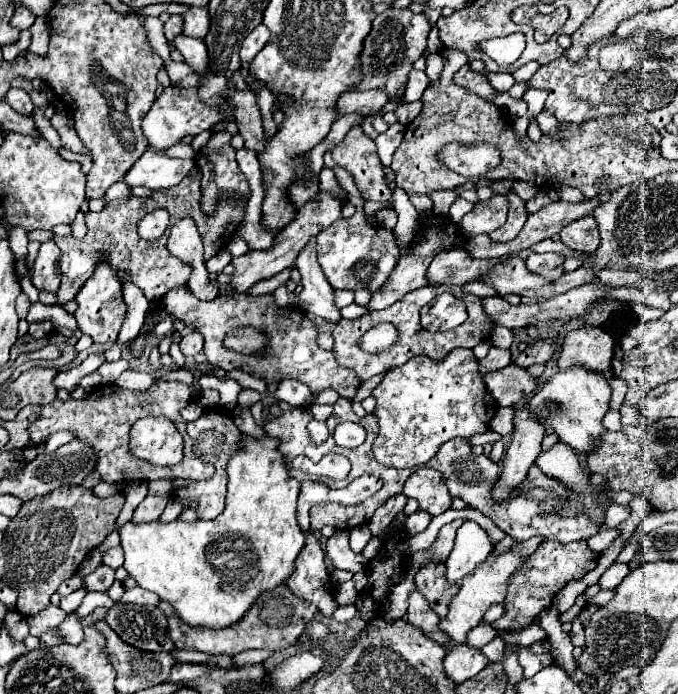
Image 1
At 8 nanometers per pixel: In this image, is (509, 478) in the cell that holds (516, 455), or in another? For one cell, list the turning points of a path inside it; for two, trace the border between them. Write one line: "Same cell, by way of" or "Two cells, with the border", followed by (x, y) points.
Same cell, by way of (513, 467)

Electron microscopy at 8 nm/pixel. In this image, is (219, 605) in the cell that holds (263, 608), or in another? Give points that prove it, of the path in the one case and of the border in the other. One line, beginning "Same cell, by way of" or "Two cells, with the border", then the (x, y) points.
Two cells, with the border (202, 627), (219, 629), (233, 626), (249, 611), (249, 608), (260, 596), (260, 593), (272, 590), (275, 586), (280, 586)

